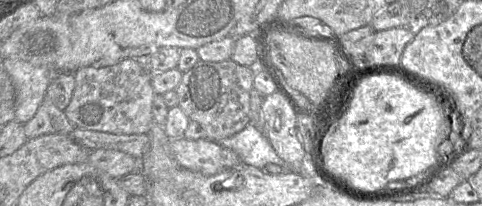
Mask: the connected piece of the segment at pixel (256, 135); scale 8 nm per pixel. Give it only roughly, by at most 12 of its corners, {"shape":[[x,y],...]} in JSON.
{"shape":[[250,123],[218,141],[245,164],[291,171],[267,137]]}

